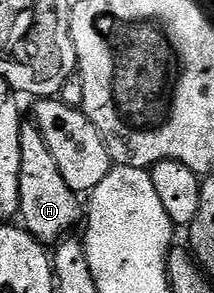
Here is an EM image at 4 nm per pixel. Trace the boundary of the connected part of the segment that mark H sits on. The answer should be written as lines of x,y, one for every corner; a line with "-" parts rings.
27,119
20,124
19,146
21,147
21,171
19,172
18,216
23,217
22,228
32,233
38,241
58,243
74,230
71,228
78,221
80,224
80,194
74,193
69,183
65,183
65,175
61,175
57,162
45,144
45,137
35,126
34,120

